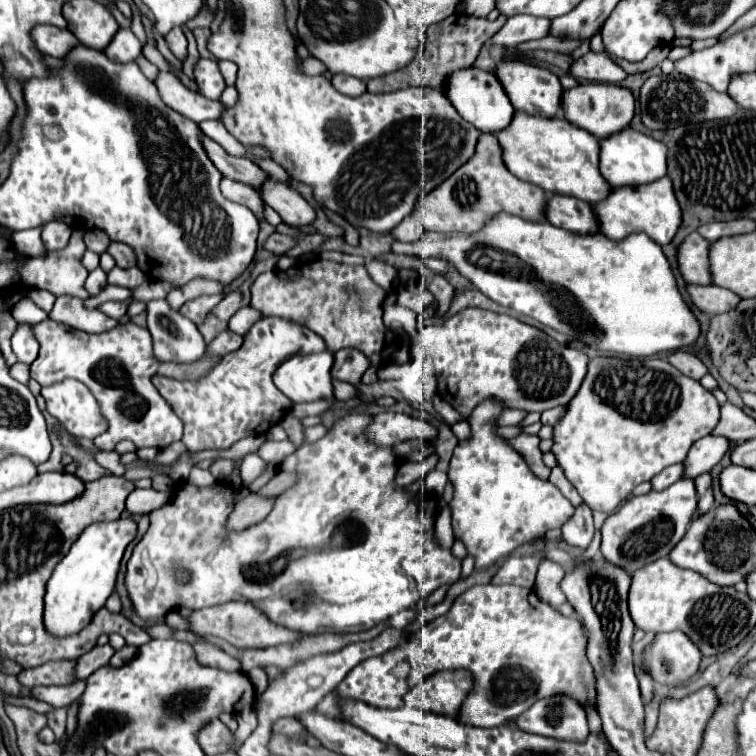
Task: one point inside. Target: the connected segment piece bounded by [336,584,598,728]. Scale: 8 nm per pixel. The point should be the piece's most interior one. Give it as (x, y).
(520, 653)

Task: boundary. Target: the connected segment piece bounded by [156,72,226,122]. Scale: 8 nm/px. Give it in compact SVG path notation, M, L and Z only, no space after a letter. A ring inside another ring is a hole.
M160 72L156 86L160 88L160 96L164 96L166 104L170 108L176 108L178 112L184 112L184 116L188 116L190 120L202 122L218 118L226 110L226 106L220 100L208 100L198 92L188 90L174 74Z

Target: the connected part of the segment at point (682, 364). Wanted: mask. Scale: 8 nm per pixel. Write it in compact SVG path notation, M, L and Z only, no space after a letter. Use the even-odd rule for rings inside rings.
M684 350L674 352L674 354L668 356L668 360L670 360L670 364L672 364L674 368L678 368L682 374L686 374L686 376L690 376L690 378L694 378L694 380L700 380L702 376L708 374L706 364L704 364L698 356L694 356L694 354L690 354L690 352L684 352Z

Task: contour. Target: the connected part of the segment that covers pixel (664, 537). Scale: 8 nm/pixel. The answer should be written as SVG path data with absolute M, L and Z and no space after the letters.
M682 478L662 492L652 490L646 496L632 496L620 510L606 518L602 526L602 556L632 574L644 564L668 556L668 552L684 536L696 510L698 494L694 480L690 478Z

